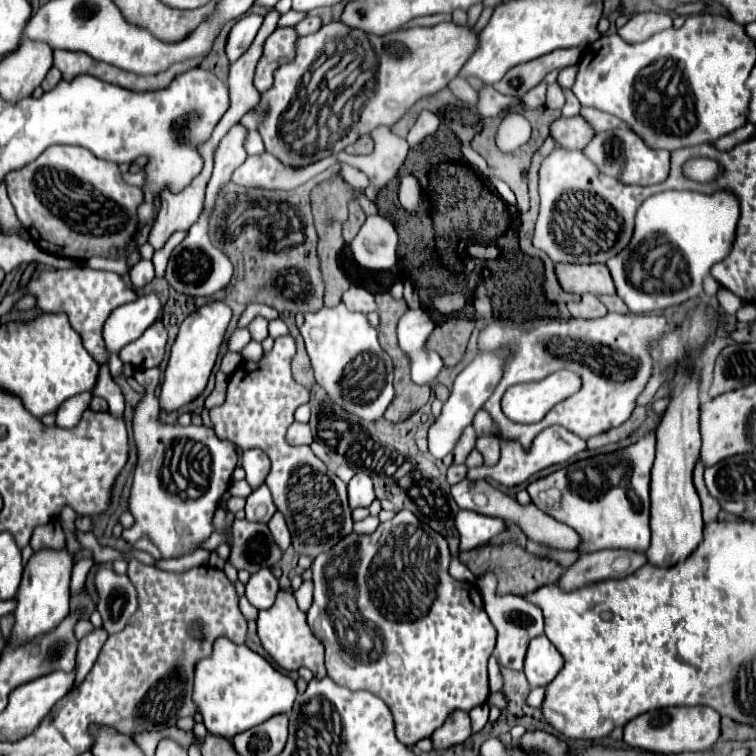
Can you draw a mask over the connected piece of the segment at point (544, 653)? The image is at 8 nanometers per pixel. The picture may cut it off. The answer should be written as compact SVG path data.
M545 635L535 637L529 643L525 657L525 675L531 687L549 685L563 669L563 657Z

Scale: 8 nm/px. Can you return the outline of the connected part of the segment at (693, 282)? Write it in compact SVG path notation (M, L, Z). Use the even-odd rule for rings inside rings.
M663 191L651 195L637 211L635 239L627 251L607 261L607 267L615 279L617 295L627 303L631 313L663 311L667 307L685 303L703 293L703 279L709 275L711 267L729 257L739 219L739 203L735 195L716 192L711 195L691 195L691 191Z

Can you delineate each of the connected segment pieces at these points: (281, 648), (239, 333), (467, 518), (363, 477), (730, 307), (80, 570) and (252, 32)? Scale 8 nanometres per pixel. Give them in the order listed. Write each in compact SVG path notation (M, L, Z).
M279 591L273 607L259 611L257 633L259 633L263 649L277 661L279 667L283 667L287 671L297 671L299 667L307 667L313 671L315 677L325 675L323 645L311 635L311 629L307 627L307 621L305 621L305 613L299 611L293 593Z
M243 327L243 329L237 329L237 331L229 337L227 345L229 345L229 351L237 351L237 353L239 353L249 341L251 341L251 335L249 335L249 331Z
M459 511L455 515L455 527L459 531L459 550L471 550L489 543L505 529L505 523L497 517L485 517L473 511Z
M357 473L349 481L349 505L355 507L369 507L375 499L373 479L367 473Z
M721 287L721 291L717 293L717 299L719 299L721 311L727 313L727 315L735 315L743 307L743 301L737 295L733 295L729 289L725 289L725 287Z
M79 559L75 563L73 577L71 577L71 595L79 595L83 591L83 585L91 567L93 567L93 559Z
M251 13L233 25L229 39L227 39L227 45L225 45L225 53L227 53L229 63L235 63L247 51L247 47L251 45L251 41L257 35L261 23L263 23L263 17Z

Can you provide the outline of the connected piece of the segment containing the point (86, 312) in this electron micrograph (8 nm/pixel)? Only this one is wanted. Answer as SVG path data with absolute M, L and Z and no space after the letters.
M77 267L65 271L41 271L39 275L33 275L29 279L23 291L25 295L33 295L37 299L39 311L65 313L71 321L71 327L81 335L85 349L93 355L93 359L99 365L109 363L109 351L103 339L103 323L107 321L113 309L137 299L137 293L125 285L121 275L113 271L93 271L89 267Z

